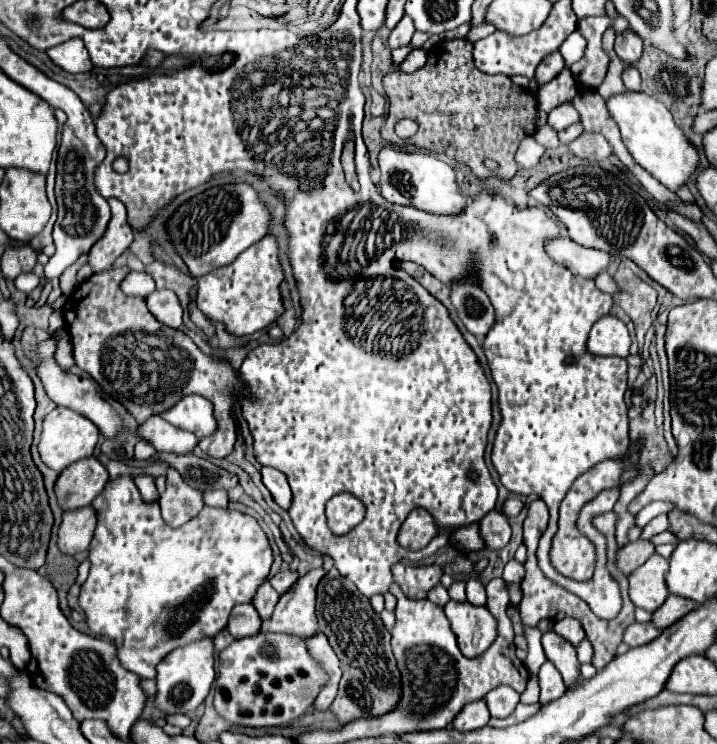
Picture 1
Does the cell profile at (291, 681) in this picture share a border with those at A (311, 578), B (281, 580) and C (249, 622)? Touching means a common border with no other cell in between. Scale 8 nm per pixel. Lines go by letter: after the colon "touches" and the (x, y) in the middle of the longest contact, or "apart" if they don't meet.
A: touches (284, 632)
B: apart
C: touches (248, 636)

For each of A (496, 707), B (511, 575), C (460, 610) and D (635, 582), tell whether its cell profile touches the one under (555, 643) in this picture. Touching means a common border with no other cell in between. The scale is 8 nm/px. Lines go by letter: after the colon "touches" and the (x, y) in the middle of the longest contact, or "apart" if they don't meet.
A: apart
B: apart
C: apart
D: apart

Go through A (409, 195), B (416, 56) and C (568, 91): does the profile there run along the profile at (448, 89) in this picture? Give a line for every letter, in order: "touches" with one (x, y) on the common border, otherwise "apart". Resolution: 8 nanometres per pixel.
A: touches (395, 144)
B: touches (417, 69)
C: touches (536, 100)

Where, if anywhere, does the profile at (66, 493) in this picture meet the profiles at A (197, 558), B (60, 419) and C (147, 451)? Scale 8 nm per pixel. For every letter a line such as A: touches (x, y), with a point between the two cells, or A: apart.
A: touches (100, 492)
B: touches (74, 462)
C: apart

